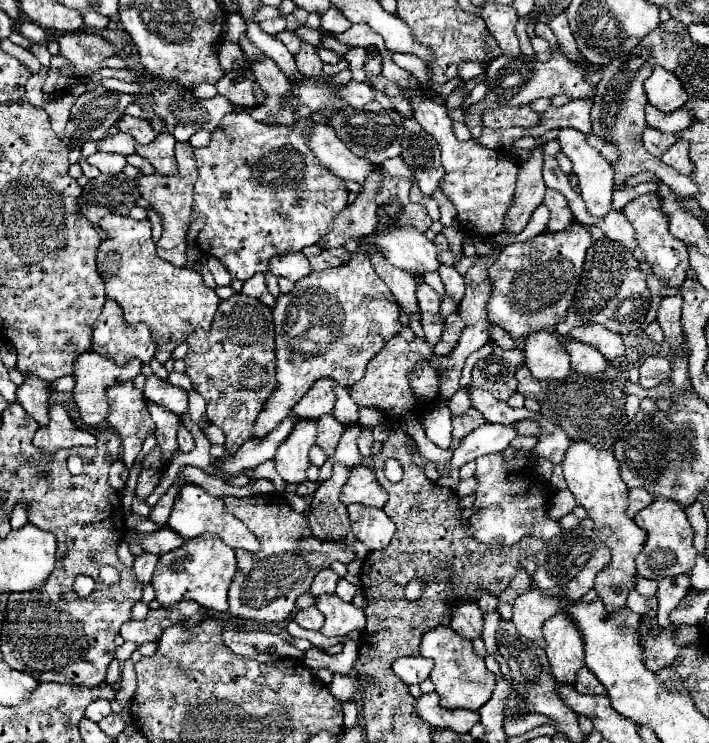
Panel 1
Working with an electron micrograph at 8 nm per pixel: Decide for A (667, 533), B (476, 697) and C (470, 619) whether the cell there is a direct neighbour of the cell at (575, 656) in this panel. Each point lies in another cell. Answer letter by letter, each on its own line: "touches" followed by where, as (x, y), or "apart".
A: apart
B: apart
C: apart

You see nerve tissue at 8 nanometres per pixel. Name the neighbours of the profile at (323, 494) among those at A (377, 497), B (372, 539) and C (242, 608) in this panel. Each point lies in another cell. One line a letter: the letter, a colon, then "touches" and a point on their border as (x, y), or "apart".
A: touches (341, 488)
B: touches (351, 526)
C: touches (322, 539)

